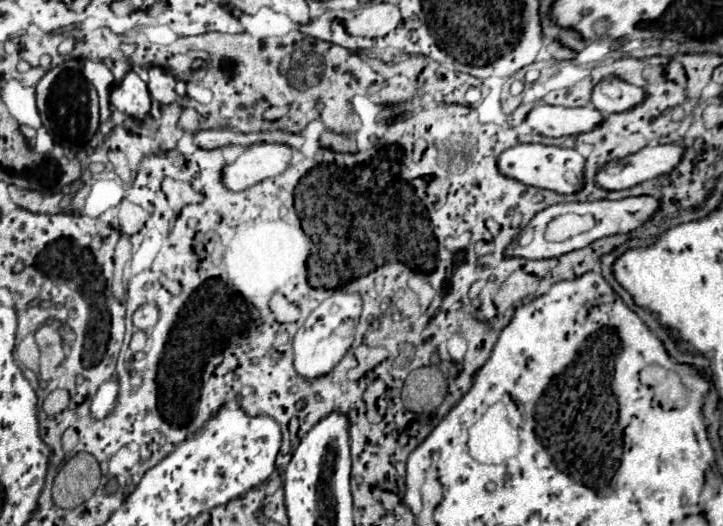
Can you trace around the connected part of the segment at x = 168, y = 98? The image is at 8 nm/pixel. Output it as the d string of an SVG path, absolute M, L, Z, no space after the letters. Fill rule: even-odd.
M151 66L149 68L149 82L147 82L147 88L149 88L149 94L153 100L161 102L161 104L171 104L175 100L175 76L167 70L167 68L161 68L161 66Z

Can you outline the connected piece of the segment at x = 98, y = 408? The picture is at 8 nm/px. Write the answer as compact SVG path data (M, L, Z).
M111 376L111 380L103 382L97 390L97 394L93 396L91 400L91 416L95 420L101 420L101 418L107 418L115 404L117 404L117 394L119 394L119 380L117 376Z

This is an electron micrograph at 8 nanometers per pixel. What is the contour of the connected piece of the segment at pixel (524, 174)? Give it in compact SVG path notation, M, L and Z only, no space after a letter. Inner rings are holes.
M519 144L501 152L497 168L503 176L519 180L521 184L555 190L559 194L573 194L583 186L583 156L575 148L559 148L545 144Z

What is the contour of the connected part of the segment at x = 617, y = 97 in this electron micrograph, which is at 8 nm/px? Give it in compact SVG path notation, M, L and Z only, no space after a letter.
M607 76L595 84L591 94L591 104L605 114L625 112L635 108L645 98L643 88L637 88L619 76Z

